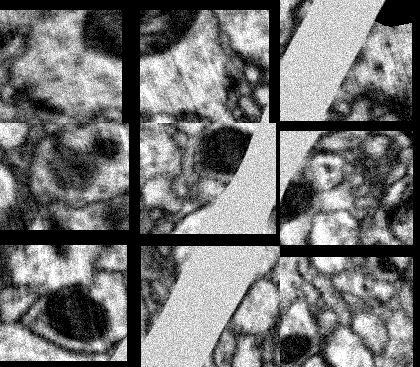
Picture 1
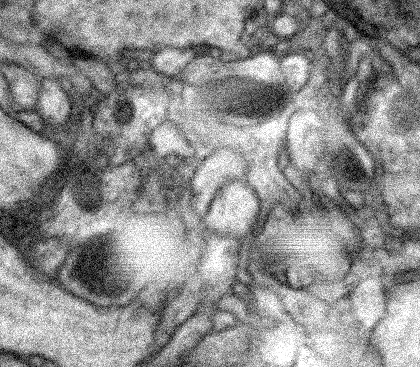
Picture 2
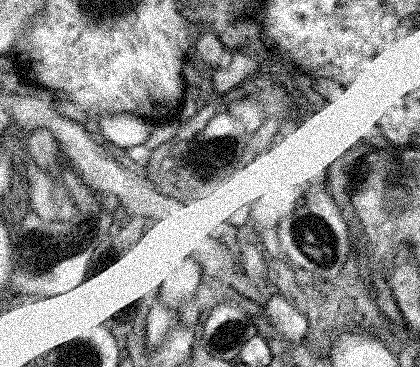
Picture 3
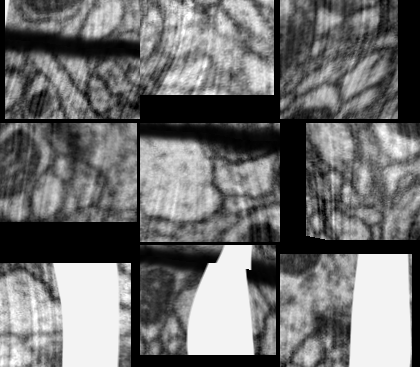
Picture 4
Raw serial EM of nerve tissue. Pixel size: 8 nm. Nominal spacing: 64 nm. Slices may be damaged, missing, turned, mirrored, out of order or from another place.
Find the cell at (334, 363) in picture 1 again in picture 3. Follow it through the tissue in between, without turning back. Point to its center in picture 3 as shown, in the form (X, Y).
(292, 326)

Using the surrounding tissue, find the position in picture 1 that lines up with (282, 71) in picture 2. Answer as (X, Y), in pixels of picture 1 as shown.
(312, 168)

